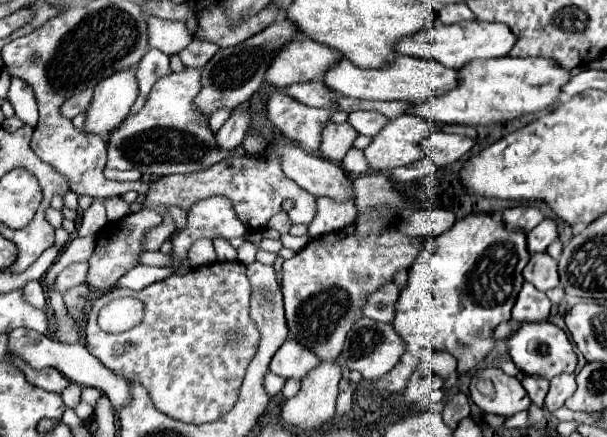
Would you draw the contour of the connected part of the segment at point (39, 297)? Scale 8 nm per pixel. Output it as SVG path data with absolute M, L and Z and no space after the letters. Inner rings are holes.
M31 280L25 284L23 288L25 292L25 300L37 308L45 308L45 292L43 292L43 286L39 280Z

